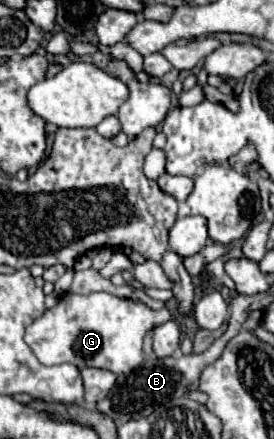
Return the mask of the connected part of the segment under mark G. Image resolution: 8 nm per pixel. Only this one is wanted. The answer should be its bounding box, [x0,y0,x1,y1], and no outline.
[24,292,170,374]

